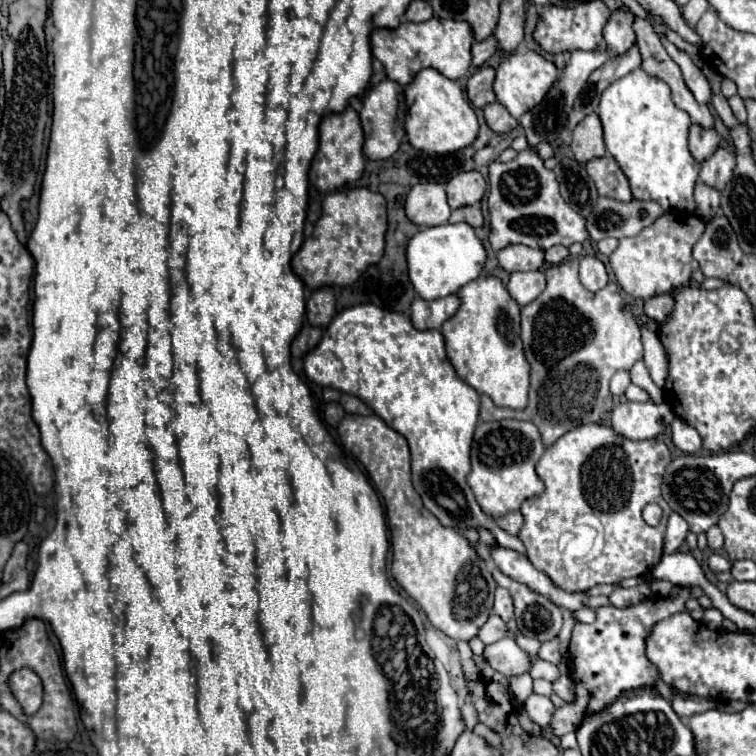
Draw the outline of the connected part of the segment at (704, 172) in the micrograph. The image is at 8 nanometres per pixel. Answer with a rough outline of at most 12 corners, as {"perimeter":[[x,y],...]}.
{"perimeter":[[719,147],[701,165],[699,181],[717,191],[729,183],[735,155]]}

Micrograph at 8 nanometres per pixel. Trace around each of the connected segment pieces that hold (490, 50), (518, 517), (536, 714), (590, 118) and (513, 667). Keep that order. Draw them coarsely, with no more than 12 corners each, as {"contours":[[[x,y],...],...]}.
{"contours":[[[497,39],[473,45],[473,65],[483,65],[495,51]],[[519,511],[495,519],[503,531],[517,535],[523,525]],[[549,697],[525,699],[523,709],[543,729],[549,725],[555,705]],[[595,113],[575,129],[571,151],[579,163],[603,157],[603,129]],[[511,639],[487,645],[489,665],[505,677],[529,671],[531,657]]]}

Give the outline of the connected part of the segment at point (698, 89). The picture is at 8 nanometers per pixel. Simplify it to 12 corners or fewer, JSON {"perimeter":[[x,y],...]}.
{"perimeter":[[665,37],[663,47],[681,67],[697,103],[709,103],[711,87],[685,51]]}

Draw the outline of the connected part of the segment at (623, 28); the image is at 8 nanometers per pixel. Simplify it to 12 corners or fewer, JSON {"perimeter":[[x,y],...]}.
{"perimeter":[[629,7],[611,11],[603,27],[607,51],[635,43],[635,15]]}

